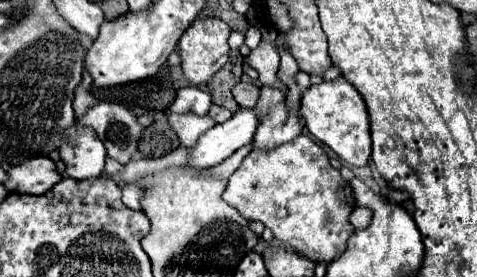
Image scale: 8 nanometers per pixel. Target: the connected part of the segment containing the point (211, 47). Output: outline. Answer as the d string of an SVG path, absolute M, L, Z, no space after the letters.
M197 18L179 40L179 54L185 78L191 84L205 84L229 58L229 26L219 18Z

